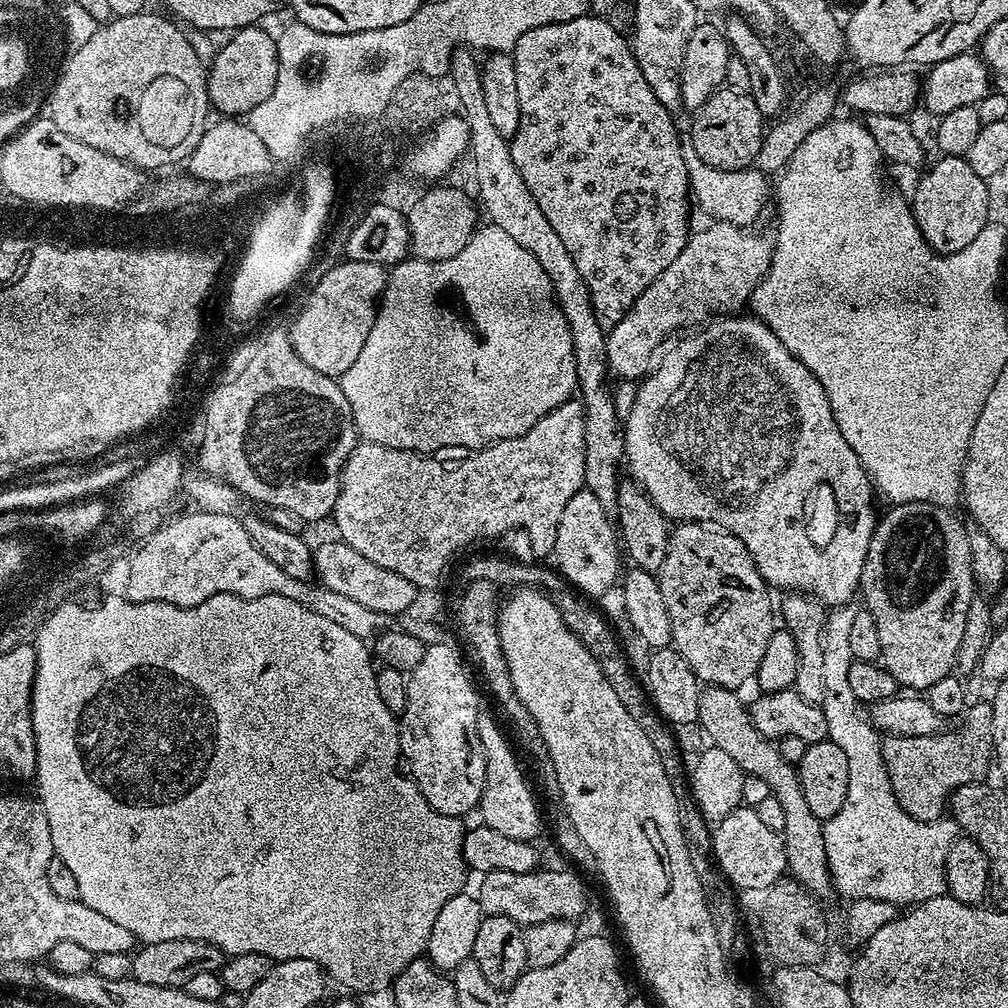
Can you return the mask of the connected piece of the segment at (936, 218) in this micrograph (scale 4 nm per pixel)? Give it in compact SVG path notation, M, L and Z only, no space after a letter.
M941 155L940 160L932 164L932 169L916 184L916 193L910 196L910 207L922 238L934 251L942 256L949 256L958 250L966 250L978 233L990 223L990 199L988 196L988 181L982 179L974 170L970 170L967 159L963 156Z

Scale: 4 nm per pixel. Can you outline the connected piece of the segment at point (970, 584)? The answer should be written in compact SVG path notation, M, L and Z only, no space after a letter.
M917 500L892 506L885 516L883 513L879 517L862 566L860 592L864 596L863 607L874 614L878 626L878 642L882 642L880 660L904 690L927 690L934 682L953 675L956 667L966 612L971 607L976 588L971 572L969 539L963 519L956 514Z

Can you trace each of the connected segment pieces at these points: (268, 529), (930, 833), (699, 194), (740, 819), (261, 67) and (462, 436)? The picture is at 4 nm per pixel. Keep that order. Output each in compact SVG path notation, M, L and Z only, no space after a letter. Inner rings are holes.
M196 474L193 480L190 480L190 478L185 479L182 488L184 492L188 491L189 498L196 503L193 505L199 511L230 514L239 518L246 530L246 534L250 534L254 546L258 546L258 550L262 550L262 554L266 554L266 558L270 558L270 562L274 562L274 566L278 566L278 570L283 570L284 573L290 574L290 578L307 581L313 579L313 549L310 546L308 548L307 539L304 536L289 534L286 530L280 530L276 524L261 518L257 513L257 517L252 512L244 514L245 497L221 480L213 480L211 476Z
M844 606L839 610L829 611L824 625L824 649L822 650L823 693L822 702L819 705L820 709L826 714L828 739L834 742L834 746L838 746L846 753L846 770L850 770L850 782L846 786L846 802L842 802L842 810L838 810L838 814L823 821L826 858L828 859L828 868L832 871L832 883L835 891L837 893L840 891L842 895L848 896L847 899L849 901L881 900L882 902L890 902L897 906L915 906L922 902L926 902L930 898L938 898L939 896L945 895L947 889L947 874L944 873L944 867L947 864L947 855L950 853L950 846L958 839L958 829L956 821L951 818L941 818L935 822L925 822L918 818L914 818L910 814L906 814L906 810L902 810L898 798L894 798L894 790L890 786L890 778L886 774L886 762L882 758L881 733L877 732L876 727L872 725L872 721L868 719L863 711L856 712L856 708L858 709L858 701L854 696L850 682L846 682L847 676L850 675L850 666L853 661L852 655L850 654L850 629L854 622L854 614L856 611L857 609L852 606Z
M683 139L683 157L686 160L689 180L689 191L693 201L701 210L708 214L713 221L732 223L745 228L751 227L763 212L767 202L770 202L772 192L767 178L758 171L758 168L742 171L724 171L710 166L702 158L697 157L691 139Z
M755 807L736 808L726 818L719 820L715 828L716 833L710 836L710 851L728 883L737 889L749 888L760 894L774 887L788 872L783 835L767 828L758 819Z
M260 26L237 28L232 36L216 52L208 68L208 99L211 107L216 108L228 118L244 118L261 102L270 98L274 82L278 82L278 50L276 38L271 37Z
M489 222L477 227L470 242L466 242L466 246L462 246L462 250L454 254L454 258L445 260L409 258L395 265L388 272L388 285L384 287L384 295L380 297L374 326L370 326L370 334L366 338L366 343L362 345L362 351L358 353L354 366L350 366L350 370L343 372L338 379L342 394L346 394L346 402L350 402L352 421L356 424L356 431L367 443L425 454L439 453L439 448L479 450L493 444L495 440L505 440L526 434L526 430L530 430L530 426L534 426L538 418L550 414L550 410L554 410L559 404L566 403L578 388L570 330L553 296L550 278L546 276L538 259L534 258L529 250L518 246L505 231ZM456 300L464 308L477 308L478 311L484 312L484 332L479 332L464 317L464 312L456 305Z

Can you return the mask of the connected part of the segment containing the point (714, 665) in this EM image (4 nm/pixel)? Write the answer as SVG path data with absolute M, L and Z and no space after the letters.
M704 522L677 523L671 529L665 562L660 568L658 579L666 610L670 610L671 647L682 654L686 662L690 662L690 670L694 670L696 677L705 685L743 689L743 684L755 677L772 633L777 631L778 620L772 617L769 585L765 584L742 538Z

